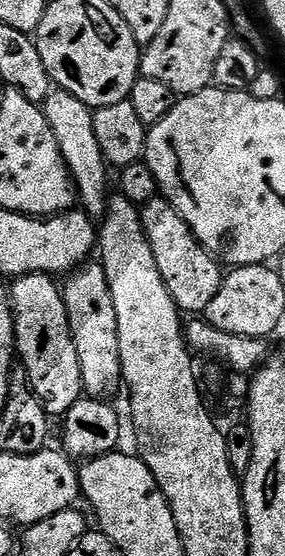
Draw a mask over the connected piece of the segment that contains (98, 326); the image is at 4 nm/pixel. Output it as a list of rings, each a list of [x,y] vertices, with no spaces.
[[[87,262],[75,268],[65,280],[62,297],[76,346],[76,358],[80,358],[83,393],[96,400],[114,398],[110,396],[117,394],[118,387],[121,389],[124,381],[120,362],[120,334],[116,330],[116,306],[112,306],[108,274],[104,274],[101,263]]]

